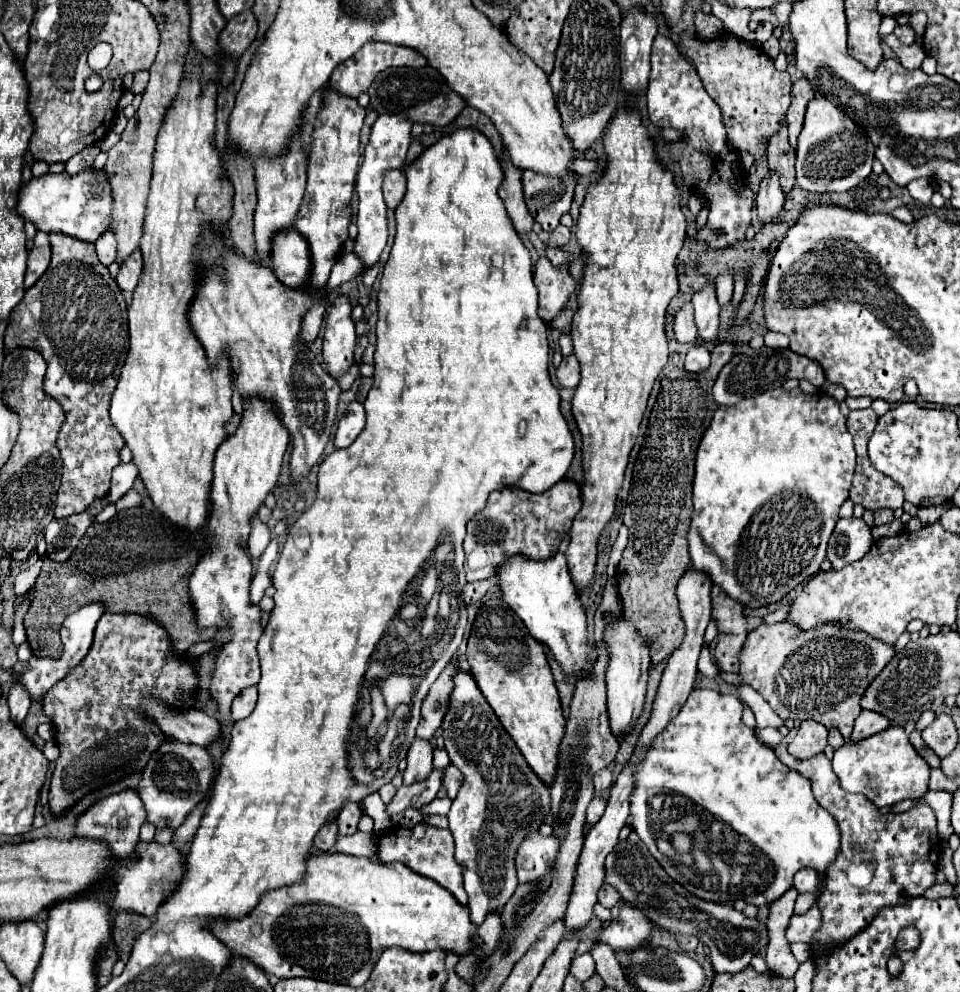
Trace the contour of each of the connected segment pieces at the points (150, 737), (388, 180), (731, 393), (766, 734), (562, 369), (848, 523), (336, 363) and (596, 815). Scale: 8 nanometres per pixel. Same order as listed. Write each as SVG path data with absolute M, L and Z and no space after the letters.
M104 613L96 625L94 641L84 657L48 695L44 695L44 713L54 719L56 743L60 743L60 757L52 775L50 787L50 811L54 817L64 815L84 795L116 783L132 773L142 771L148 765L152 753L170 737L156 727L156 723L140 709L144 697L156 697L172 709L194 709L194 693L198 689L196 659L178 655L172 651L168 631L154 619L132 613Z
M400 169L388 171L388 175L384 177L384 199L386 199L386 205L392 211L404 199L404 191L406 191L406 177L404 177L404 173Z
M762 347L760 351L740 351L732 357L732 361L720 371L716 383L714 383L714 399L718 405L734 405L744 397L754 397L762 391L768 389L776 389L780 387L788 377L794 379L806 379L810 381L814 387L822 387L822 383L826 381L824 371L808 357L800 357L796 353L792 353L790 349L770 349L770 347Z
M766 727L766 729L756 729L756 735L758 735L758 739L764 743L764 745L768 745L768 747L778 747L780 743L784 743L784 739L782 739L782 735L780 735L780 731L776 731L776 729L772 729L772 727Z
M570 355L570 357L562 359L560 367L556 369L556 377L568 389L574 389L578 385L578 381L580 381L580 363L578 363L576 355Z
M856 517L838 519L826 551L832 569L838 571L844 565L862 559L872 547L872 541L874 537L870 533L870 527L864 523L864 519L856 519Z
M340 295L326 315L322 355L332 377L340 377L354 361L356 333L352 321L352 303L348 295Z
M594 797L594 799L590 801L590 805L588 805L588 817L586 817L586 821L588 821L590 825L598 823L598 819L600 819L602 813L604 813L604 809L606 809L606 799L604 799L604 797Z

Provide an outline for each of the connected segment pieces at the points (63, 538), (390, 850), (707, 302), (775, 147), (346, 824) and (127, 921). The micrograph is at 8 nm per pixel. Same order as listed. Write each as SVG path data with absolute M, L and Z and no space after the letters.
M88 511L70 515L66 519L54 519L44 531L48 557L60 563L68 561L68 557L72 557L76 549L76 543L84 537L86 529L94 523L94 519L96 517Z
M420 823L412 829L394 827L378 839L376 855L380 857L380 861L400 861L406 867L410 867L412 871L416 871L428 879L434 879L438 885L442 885L446 891L450 891L462 907L468 903L468 895L462 887L462 871L460 871L458 863L454 861L454 839L448 829L436 829L426 823Z
M706 283L700 291L694 293L692 305L696 309L696 325L698 325L698 335L702 341L714 341L718 337L718 313L720 305L716 301L716 287L714 283Z
M784 121L784 127L780 127L780 131L772 135L772 139L768 139L766 159L768 159L768 167L780 175L782 189L788 193L796 179L794 179L794 151L788 143L786 129L788 129L788 123Z
M346 803L338 815L338 835L352 835L356 831L358 819L362 815L360 803Z
M120 911L120 913L114 915L112 937L114 937L114 943L120 949L122 961L128 959L134 939L138 939L138 935L144 933L148 925L152 925L152 919L148 919L144 915L132 915L132 913L126 913L126 911Z

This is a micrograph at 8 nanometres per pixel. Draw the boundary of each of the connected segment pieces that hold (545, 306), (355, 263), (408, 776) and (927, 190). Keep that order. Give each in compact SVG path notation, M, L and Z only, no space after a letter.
M538 257L534 263L534 283L538 287L538 315L544 321L552 321L576 289L568 265L554 267L548 257Z
M350 251L350 253L342 255L332 269L332 275L330 275L330 281L328 281L328 291L342 285L344 281L352 281L356 275L360 275L362 269L364 269L364 263L356 255L356 251Z
M414 737L414 743L410 745L408 755L406 755L408 767L404 771L404 785L418 783L418 781L422 781L430 775L430 771L432 771L432 751L434 751L434 747L432 747L430 741Z
M924 177L910 181L906 187L908 187L910 195L912 195L916 201L924 203L924 205L928 205L930 199L932 199L932 195L934 195L934 183L932 183L930 179L924 179Z

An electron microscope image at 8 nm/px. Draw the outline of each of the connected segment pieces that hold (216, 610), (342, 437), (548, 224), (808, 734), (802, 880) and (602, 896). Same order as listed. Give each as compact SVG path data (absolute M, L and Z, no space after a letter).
M250 395L242 405L238 429L218 447L214 459L214 481L210 491L212 519L206 525L210 551L200 559L190 577L190 599L196 609L198 627L216 627L230 635L230 641L222 647L216 659L216 671L212 677L212 697L218 703L224 719L230 715L234 697L242 689L256 685L260 679L256 643L262 635L262 611L248 599L252 563L242 549L242 541L250 533L250 517L258 513L260 503L278 481L288 443L288 431L284 431L280 415L276 415L268 403L260 403L256 395Z
M350 403L346 409L346 415L340 419L336 435L334 435L334 447L344 449L354 443L354 439L360 435L364 429L364 407L362 403Z
M524 171L524 199L532 217L542 225L544 231L554 231L560 217L570 211L576 185L572 179L548 179L534 171Z
M812 719L802 721L796 737L788 743L788 753L794 755L796 759L808 759L812 755L818 755L826 747L826 737L828 729L824 725Z
M804 867L804 869L800 869L800 871L794 875L794 887L796 887L800 893L814 891L816 885L818 885L818 873L812 871L812 867Z
M606 883L598 891L598 903L604 905L606 909L612 909L620 901L620 893L614 887L608 887Z

